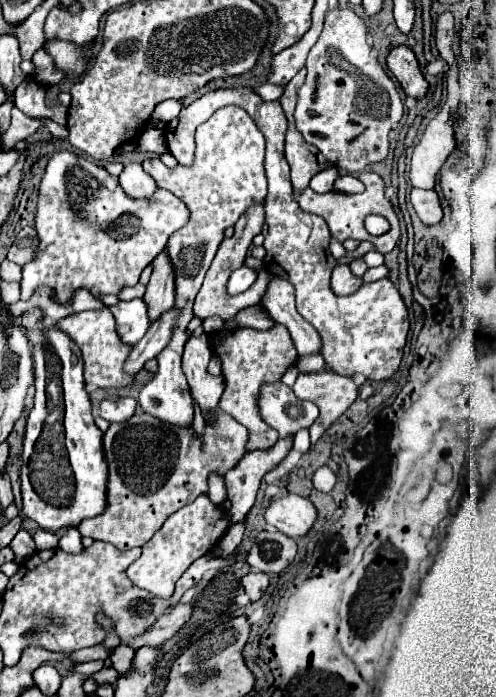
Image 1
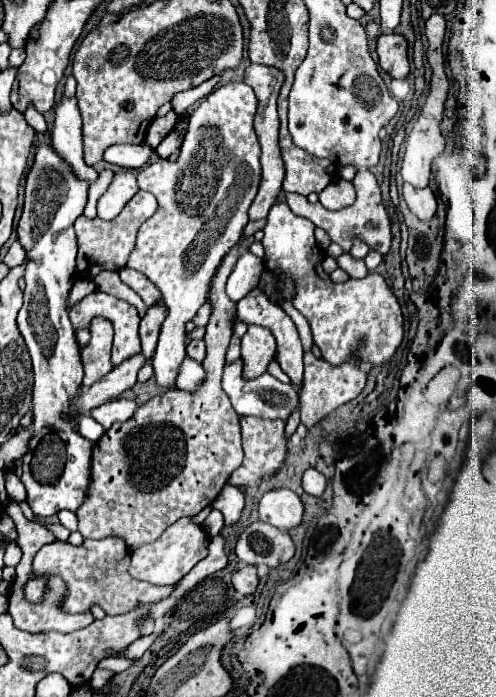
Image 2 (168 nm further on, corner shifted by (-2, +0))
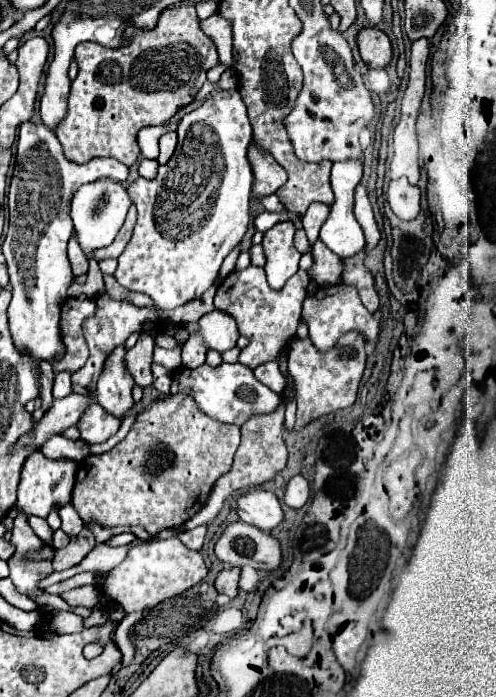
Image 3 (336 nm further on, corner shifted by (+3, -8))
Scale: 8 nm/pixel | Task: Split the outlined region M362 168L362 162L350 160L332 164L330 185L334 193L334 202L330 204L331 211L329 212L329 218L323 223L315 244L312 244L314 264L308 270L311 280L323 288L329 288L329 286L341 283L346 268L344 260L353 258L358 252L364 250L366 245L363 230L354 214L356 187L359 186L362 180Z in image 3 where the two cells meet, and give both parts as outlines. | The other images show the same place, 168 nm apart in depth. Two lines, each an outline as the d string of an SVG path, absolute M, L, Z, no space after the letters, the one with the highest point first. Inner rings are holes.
M345 160L333 163L330 173L330 185L334 193L334 202L330 204L331 211L329 212L329 218L323 223L318 238L321 238L321 242L325 243L328 249L334 251L334 253L344 260L353 258L358 252L364 250L366 245L363 230L354 214L356 187L359 186L362 180L362 168L362 162Z
M321 238L315 240L312 246L314 264L308 270L311 280L323 288L341 283L346 268L344 259L328 249Z

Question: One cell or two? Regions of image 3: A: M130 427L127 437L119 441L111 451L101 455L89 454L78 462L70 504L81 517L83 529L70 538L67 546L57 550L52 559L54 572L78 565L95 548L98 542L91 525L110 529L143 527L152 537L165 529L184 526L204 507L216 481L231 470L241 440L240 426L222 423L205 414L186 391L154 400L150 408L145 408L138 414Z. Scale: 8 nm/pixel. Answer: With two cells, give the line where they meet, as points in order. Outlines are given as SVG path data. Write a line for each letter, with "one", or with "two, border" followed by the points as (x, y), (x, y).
A: one

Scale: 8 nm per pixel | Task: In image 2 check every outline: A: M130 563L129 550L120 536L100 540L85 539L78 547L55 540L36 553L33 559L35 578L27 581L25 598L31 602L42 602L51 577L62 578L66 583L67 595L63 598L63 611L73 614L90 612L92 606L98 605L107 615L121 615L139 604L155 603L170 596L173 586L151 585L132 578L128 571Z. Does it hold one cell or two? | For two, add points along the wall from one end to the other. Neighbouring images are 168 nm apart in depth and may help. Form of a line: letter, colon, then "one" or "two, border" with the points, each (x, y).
A: one

